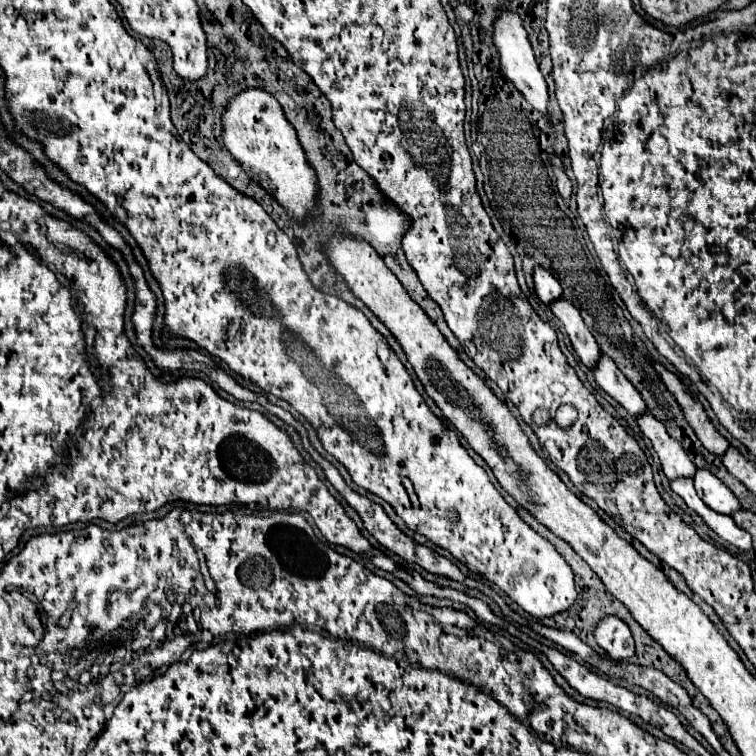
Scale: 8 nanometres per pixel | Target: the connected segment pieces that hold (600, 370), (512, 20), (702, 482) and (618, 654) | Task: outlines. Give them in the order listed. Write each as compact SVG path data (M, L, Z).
M602 355L598 367L594 369L594 379L610 397L614 397L628 411L628 415L640 417L640 413L644 413L646 405L642 401L642 395L606 355Z
M504 9L494 25L494 43L500 51L500 63L502 63L502 71L504 75L516 85L516 89L524 95L524 99L536 109L540 111L544 117L550 117L550 111L548 111L548 85L546 85L546 79L544 75L540 73L540 67L538 67L538 61L534 57L534 51L530 47L530 41L528 41L528 35L522 27L522 19L518 13L510 11L510 9Z
M698 469L694 475L694 487L700 495L700 499L716 513L722 515L732 515L736 513L740 507L740 501L734 497L734 493L718 479L714 477L710 471L706 469Z
M616 616L604 617L604 621L594 627L596 643L614 661L622 661L634 655L634 639L628 625Z

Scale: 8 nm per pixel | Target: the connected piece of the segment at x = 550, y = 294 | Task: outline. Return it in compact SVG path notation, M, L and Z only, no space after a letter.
M542 267L534 269L534 291L544 305L552 305L554 301L558 301L558 297L562 297L560 283L550 275L550 271Z

